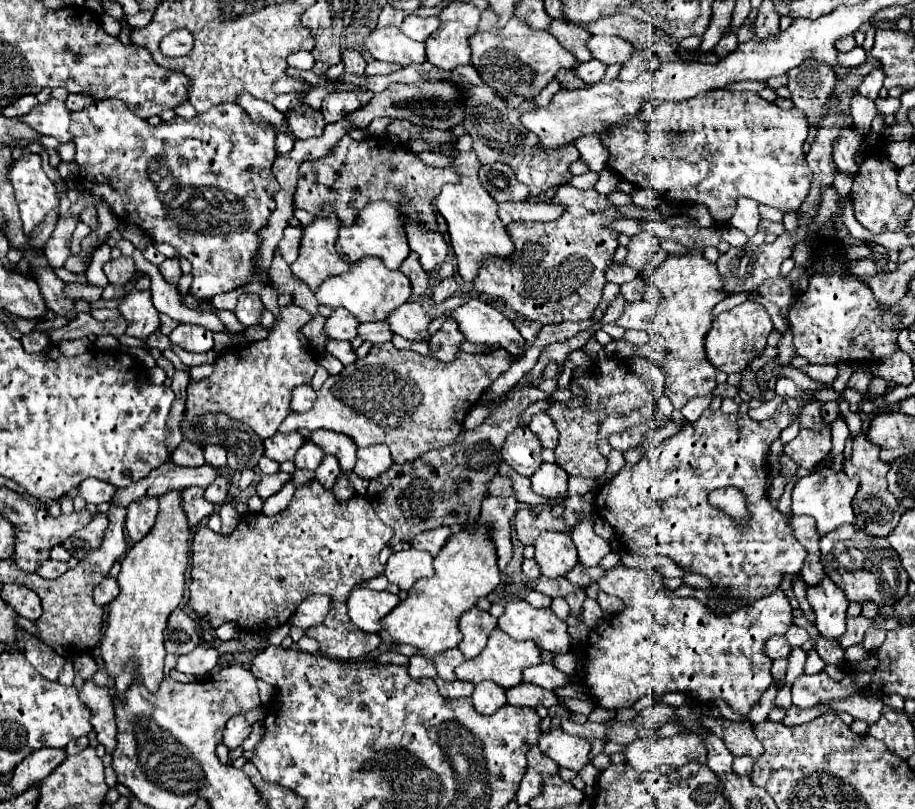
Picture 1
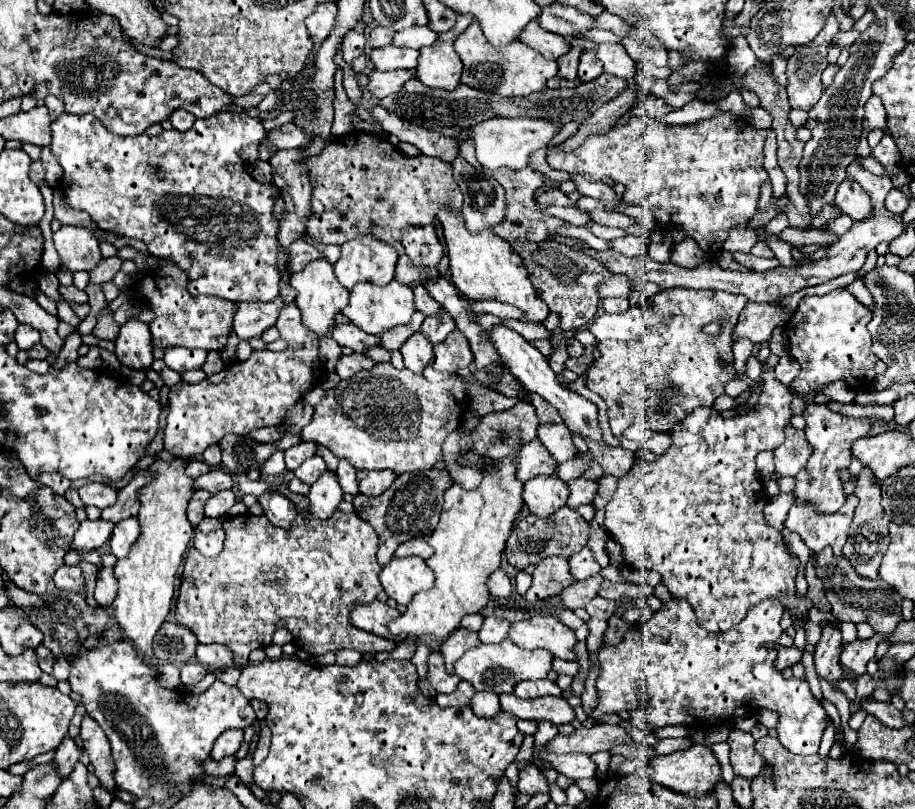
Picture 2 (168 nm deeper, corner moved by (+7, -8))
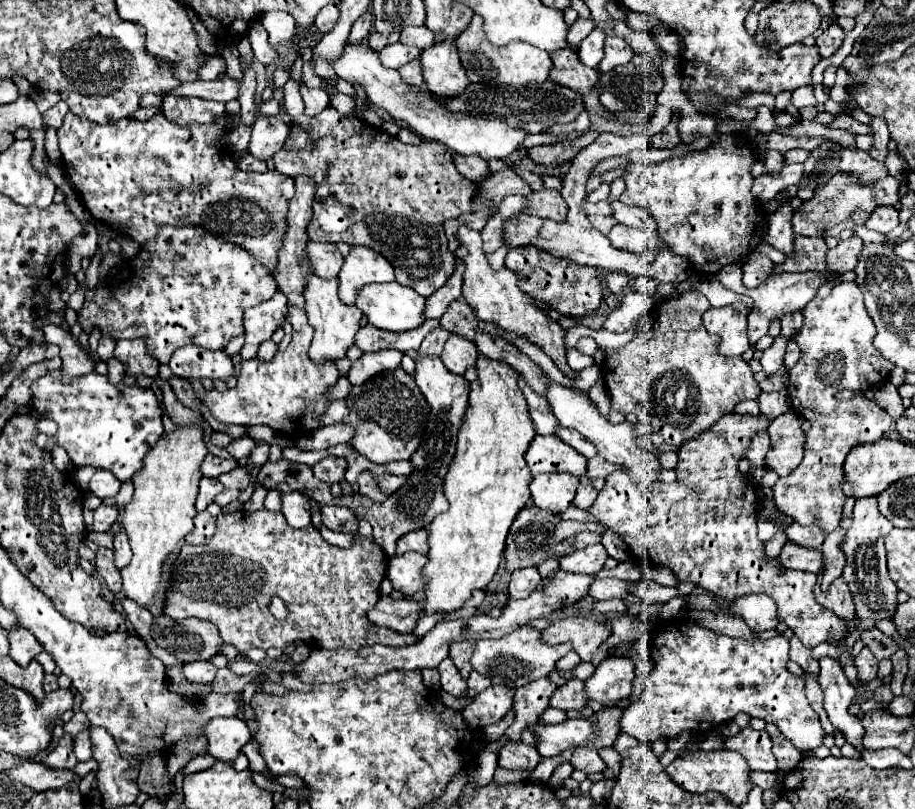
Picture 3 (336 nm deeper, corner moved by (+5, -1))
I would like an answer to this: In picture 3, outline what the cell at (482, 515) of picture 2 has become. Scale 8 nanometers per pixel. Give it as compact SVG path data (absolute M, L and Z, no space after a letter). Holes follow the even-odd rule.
M485 355L477 357L477 379L471 383L469 391L469 409L465 413L455 459L443 479L443 493L449 501L449 509L439 513L429 525L429 563L425 567L427 595L425 595L425 611L423 613L439 613L439 611L455 611L461 609L463 603L471 597L473 589L485 589L493 579L501 555L505 549L507 531L515 519L515 515L529 501L529 483L533 479L527 463L525 451L531 445L531 439L537 435L535 425L527 411L527 401L519 391L517 379L519 373L505 361L495 361Z

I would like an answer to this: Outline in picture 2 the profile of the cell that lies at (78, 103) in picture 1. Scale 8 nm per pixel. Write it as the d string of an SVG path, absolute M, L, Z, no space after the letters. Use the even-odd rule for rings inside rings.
M49 96L49 98L45 98L45 106L49 108L49 114L51 114L51 120L57 120L63 112L65 112L65 106L63 106L63 102L59 100L59 98L55 98L55 96Z

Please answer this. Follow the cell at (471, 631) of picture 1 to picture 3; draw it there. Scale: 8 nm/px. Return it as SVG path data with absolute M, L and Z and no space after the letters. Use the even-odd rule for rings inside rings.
M459 641L459 643L453 643L451 645L451 651L449 651L449 657L453 659L455 667L459 669L461 677L467 679L469 673L473 671L471 667L471 655L473 655L473 643L471 641Z

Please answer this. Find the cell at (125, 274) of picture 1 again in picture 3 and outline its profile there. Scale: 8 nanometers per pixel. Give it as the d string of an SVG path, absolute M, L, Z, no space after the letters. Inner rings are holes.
M101 337L99 341L99 347L97 347L97 355L101 361L109 361L113 359L113 349L115 349L115 341L111 337Z

